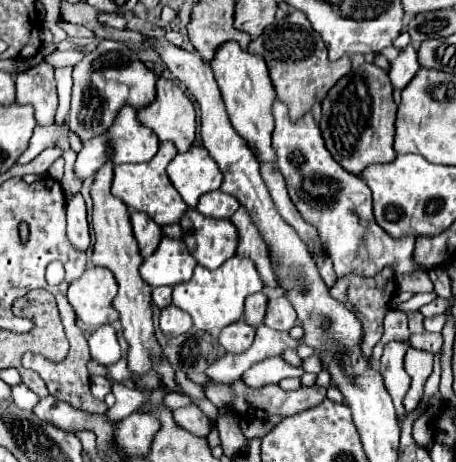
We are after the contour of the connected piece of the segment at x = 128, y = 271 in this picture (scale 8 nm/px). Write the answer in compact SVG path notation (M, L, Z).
M107 162L97 170L93 186L91 186L91 198L93 198L93 230L95 230L95 248L93 248L93 264L95 266L105 266L113 272L117 284L119 284L119 294L113 300L115 310L121 314L123 322L123 334L129 342L129 354L127 354L127 364L129 368L137 374L137 388L147 390L147 388L157 388L159 386L159 376L151 368L151 354L161 354L161 346L157 344L153 336L153 320L151 320L151 286L143 282L139 274L139 266L143 262L139 250L137 250L137 240L131 230L131 220L129 220L129 208L125 202L115 198L111 194L111 180L113 180L113 164Z

